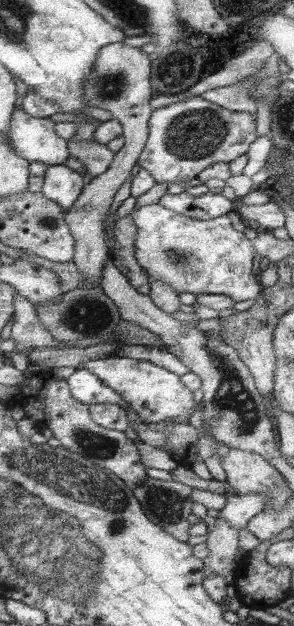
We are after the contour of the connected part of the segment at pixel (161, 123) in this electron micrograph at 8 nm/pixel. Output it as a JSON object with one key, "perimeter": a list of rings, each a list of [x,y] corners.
{"perimeter":[[[191,97],[185,101],[171,103],[155,109],[150,119],[149,138],[145,150],[140,156],[139,165],[150,170],[158,183],[186,185],[187,181],[198,178],[201,172],[212,164],[233,162],[239,156],[245,156],[249,152],[251,145],[259,138],[256,116],[249,113],[235,112],[201,97]]]}

